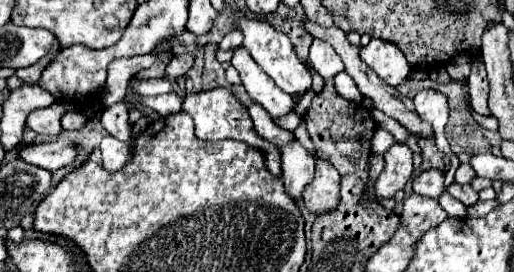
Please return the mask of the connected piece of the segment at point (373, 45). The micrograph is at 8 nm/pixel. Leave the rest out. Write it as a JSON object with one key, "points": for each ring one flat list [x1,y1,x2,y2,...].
{"points":[[371,39,367,47,361,47,359,57,387,83,397,87,411,73,411,65,407,63,403,51,385,39]]}

